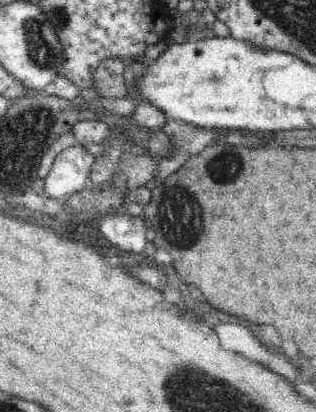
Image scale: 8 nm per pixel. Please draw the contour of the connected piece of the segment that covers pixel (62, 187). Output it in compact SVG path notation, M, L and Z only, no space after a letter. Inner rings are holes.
M73 145L58 153L52 169L44 178L47 198L60 201L83 192L93 165L95 158L85 146Z

